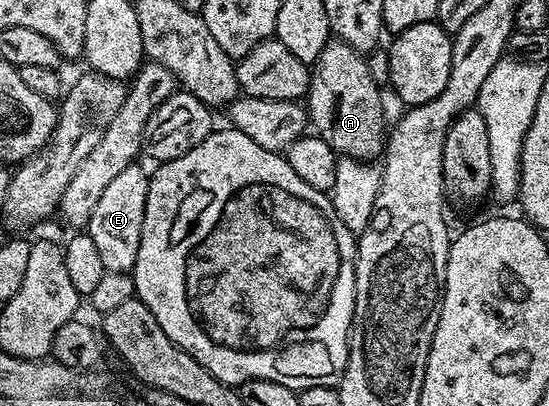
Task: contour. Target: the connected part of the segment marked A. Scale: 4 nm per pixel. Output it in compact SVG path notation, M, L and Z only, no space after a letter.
M331 39L312 62L307 94L311 129L341 157L376 162L384 154L387 118L381 107L381 89L367 71L365 57L345 41Z

